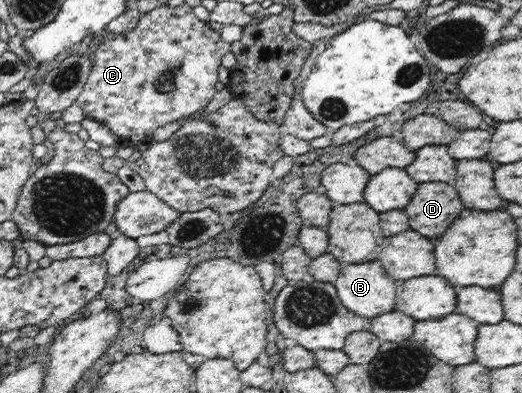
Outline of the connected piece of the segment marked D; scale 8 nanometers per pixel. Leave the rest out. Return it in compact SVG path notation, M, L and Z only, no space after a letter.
M419 183L416 194L410 199L410 204L406 206L410 229L416 230L424 236L430 236L430 238L442 234L450 226L450 222L454 222L460 216L460 212L464 210L460 196L456 192L457 190L448 184Z

